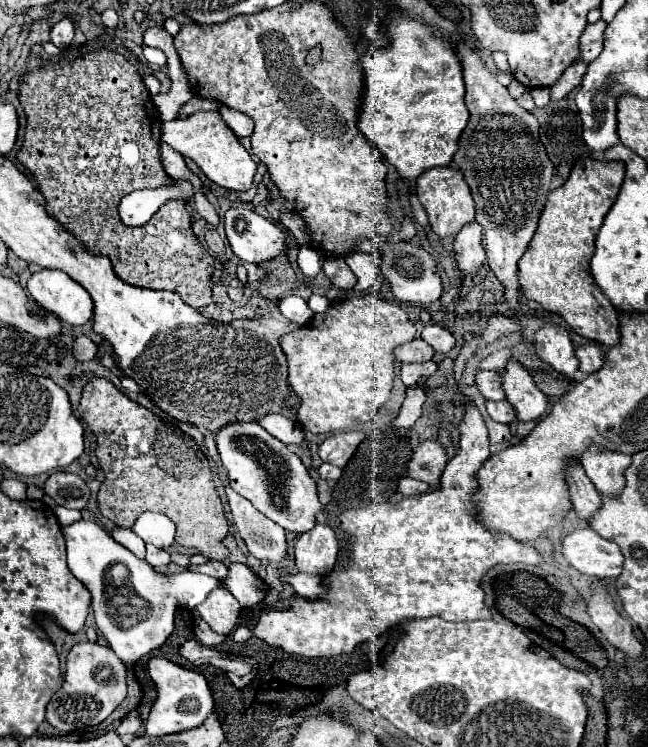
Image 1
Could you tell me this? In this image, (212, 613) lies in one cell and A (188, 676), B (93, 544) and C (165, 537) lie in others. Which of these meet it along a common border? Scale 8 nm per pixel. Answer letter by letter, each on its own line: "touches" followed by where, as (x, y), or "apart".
A: apart
B: touches (208, 595)
C: apart

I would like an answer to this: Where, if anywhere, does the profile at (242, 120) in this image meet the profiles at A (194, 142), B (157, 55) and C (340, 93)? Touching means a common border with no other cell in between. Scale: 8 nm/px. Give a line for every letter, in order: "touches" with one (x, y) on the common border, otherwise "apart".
A: touches (227, 125)
B: apart
C: touches (244, 114)

